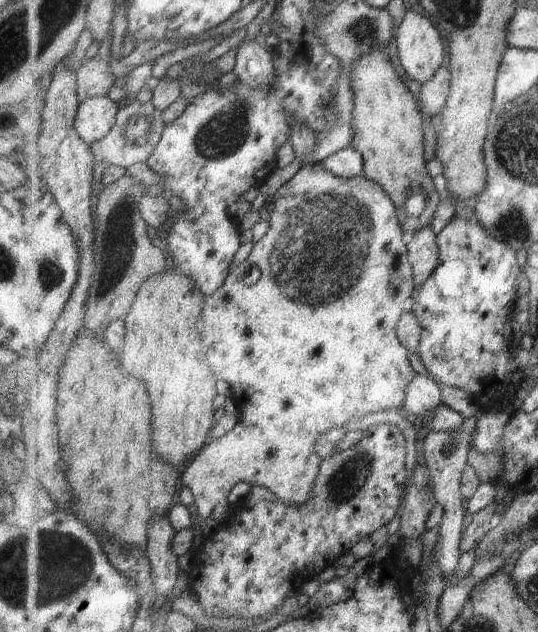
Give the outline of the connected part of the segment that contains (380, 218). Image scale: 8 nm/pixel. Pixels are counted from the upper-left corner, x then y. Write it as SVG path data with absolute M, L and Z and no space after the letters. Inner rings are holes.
M316 163L308 166L302 166L299 171L292 177L291 180L284 183L284 186L275 194L274 198L271 199L271 208L270 208L270 220L269 220L269 230L268 232L254 244L253 251L250 253L248 260L243 262L239 267L229 274L229 277L226 279L225 285L222 286L217 293L214 293L212 296L206 298L205 306L206 310L204 310L204 314L206 314L205 320L205 328L206 328L206 342L205 348L208 356L208 360L210 366L214 366L214 374L218 374L218 378L222 378L222 380L226 380L228 384L230 384L230 388L234 390L234 400L236 400L236 406L238 406L238 410L241 412L241 418L239 423L234 427L234 430L231 430L226 436L222 438L216 439L211 437L210 442L207 442L204 445L204 448L196 454L195 458L192 459L187 465L188 468L184 468L182 477L180 478L181 486L188 487L194 496L194 503L198 508L198 516L199 520L204 520L205 518L211 518L212 514L214 514L214 508L216 506L222 506L226 504L226 498L230 498L230 492L234 490L234 486L238 486L238 482L246 482L251 486L260 485L261 487L266 487L271 491L274 491L274 494L278 495L278 498L281 498L285 503L300 505L304 504L306 500L309 500L311 493L313 492L313 488L315 487L315 483L317 482L317 478L319 473L321 472L321 462L323 459L321 455L317 453L317 442L318 439L326 434L329 430L338 428L338 427L346 427L349 422L353 420L358 420L360 417L367 415L368 413L380 413L382 411L389 411L390 409L400 409L405 404L405 396L406 396L406 387L409 385L409 382L414 378L414 375L417 373L415 368L412 368L410 365L410 358L408 355L411 354L409 348L406 348L398 336L397 328L399 322L401 321L401 316L404 312L409 309L409 303L411 302L411 298L414 295L416 290L416 282L413 273L413 266L409 259L409 247L407 244L404 244L404 240L402 240L402 236L404 236L404 230L401 227L400 218L397 215L397 206L393 203L393 200L389 197L389 194L377 183L373 180L370 180L366 176L362 177L354 177L354 178L344 178L338 177L335 174L332 174L323 164ZM252 266L258 266L261 271L261 277L257 281L255 285L248 285L244 282L244 278L246 278L246 274L252 270ZM282 286L294 286L296 290L300 290L300 292L296 292L296 294L286 294L286 290L282 292Z

